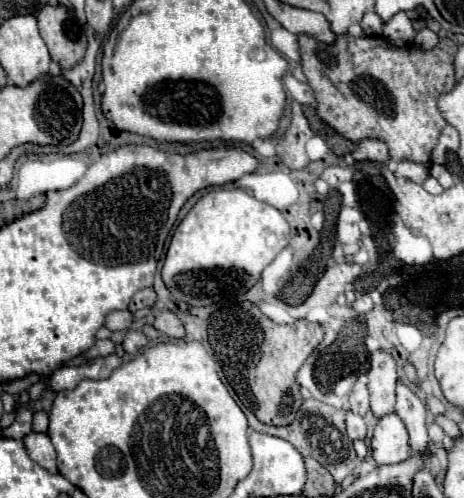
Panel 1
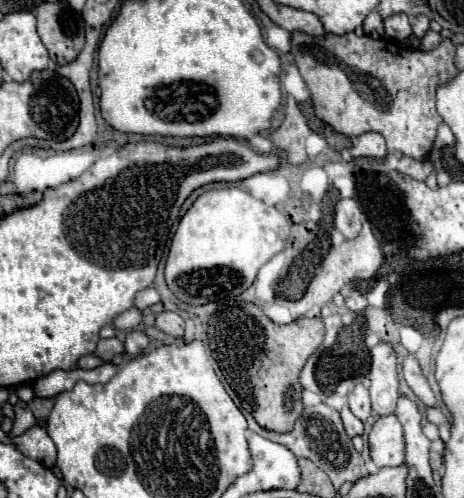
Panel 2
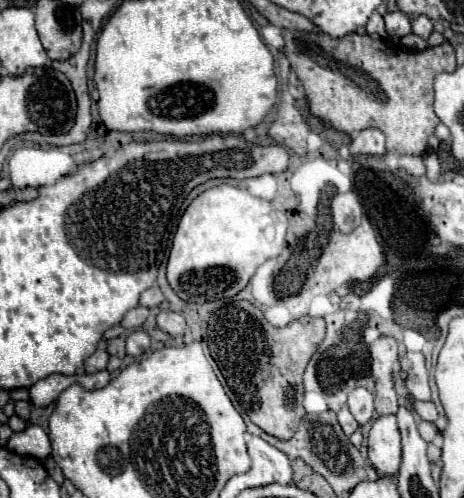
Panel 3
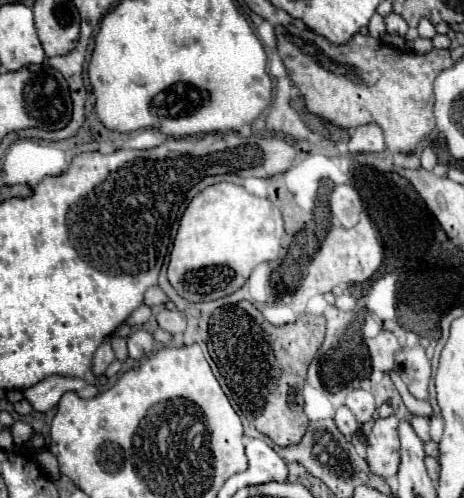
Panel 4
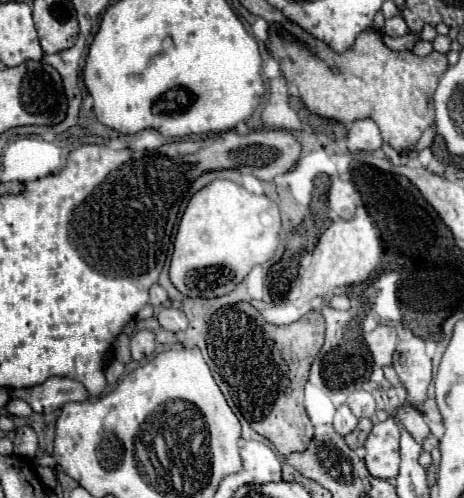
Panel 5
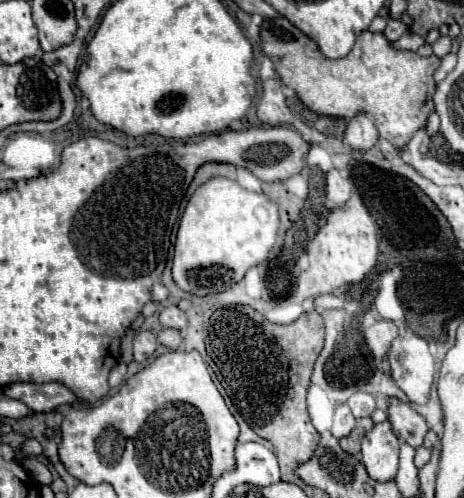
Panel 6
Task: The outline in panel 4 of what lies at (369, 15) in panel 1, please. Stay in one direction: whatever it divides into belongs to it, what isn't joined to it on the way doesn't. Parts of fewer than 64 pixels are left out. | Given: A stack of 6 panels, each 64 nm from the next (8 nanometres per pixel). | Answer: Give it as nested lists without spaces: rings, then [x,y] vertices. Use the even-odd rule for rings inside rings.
[[[374,14],[370,24],[368,24],[368,34],[370,36],[376,36],[378,40],[386,36],[386,26],[384,26],[384,18],[380,14]]]

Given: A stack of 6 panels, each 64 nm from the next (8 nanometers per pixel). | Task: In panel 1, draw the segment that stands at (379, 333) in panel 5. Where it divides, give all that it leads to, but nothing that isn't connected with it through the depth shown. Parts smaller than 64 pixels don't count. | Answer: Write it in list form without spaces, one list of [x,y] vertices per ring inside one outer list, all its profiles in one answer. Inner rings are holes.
[[[382,350],[372,352],[368,370],[368,390],[370,390],[370,408],[376,418],[394,412],[396,378],[398,372],[394,358]]]

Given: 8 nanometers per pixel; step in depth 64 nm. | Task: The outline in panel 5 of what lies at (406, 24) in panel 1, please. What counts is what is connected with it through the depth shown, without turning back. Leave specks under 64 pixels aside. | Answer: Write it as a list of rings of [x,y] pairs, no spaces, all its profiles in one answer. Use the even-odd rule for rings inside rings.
[[[402,16],[388,18],[386,24],[384,24],[384,34],[388,34],[388,36],[404,36],[404,34],[408,34],[408,26],[402,20]]]

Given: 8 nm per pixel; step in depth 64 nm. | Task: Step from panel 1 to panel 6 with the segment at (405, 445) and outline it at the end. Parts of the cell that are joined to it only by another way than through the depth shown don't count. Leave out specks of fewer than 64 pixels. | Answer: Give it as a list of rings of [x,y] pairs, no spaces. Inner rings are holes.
[[[390,422],[374,424],[374,428],[364,436],[360,460],[374,480],[386,482],[396,476],[398,444],[400,444],[400,440],[392,432]]]

